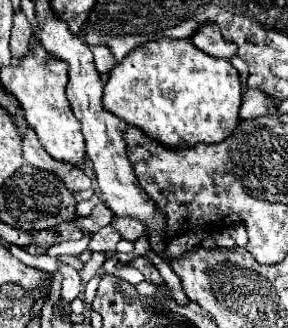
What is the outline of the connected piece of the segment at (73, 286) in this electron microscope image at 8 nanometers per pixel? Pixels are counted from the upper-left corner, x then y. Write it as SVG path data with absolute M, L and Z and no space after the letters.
M67 264L59 266L59 272L63 274L63 290L61 290L61 300L71 304L79 292L81 292L81 278L79 278L79 272Z

